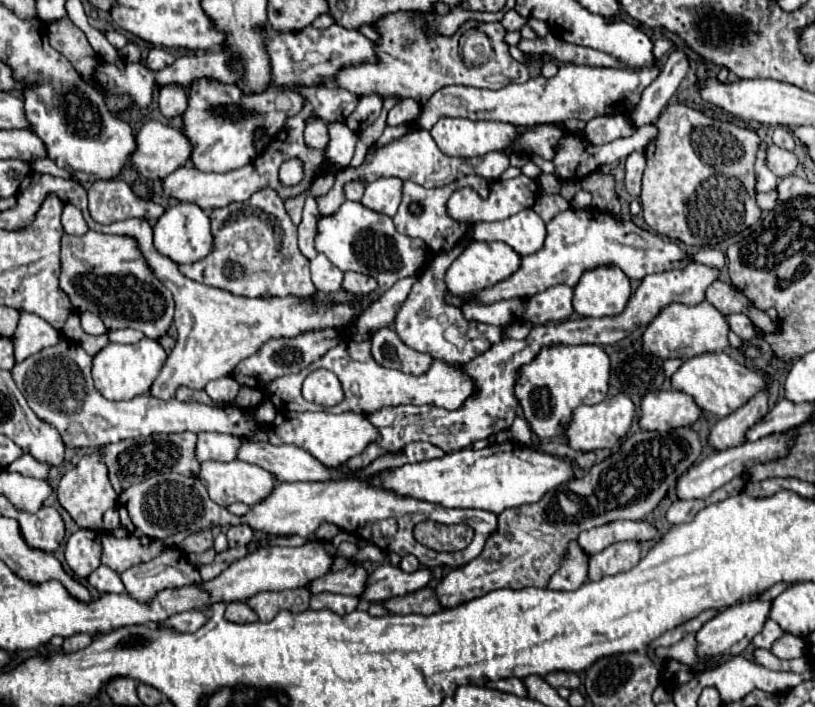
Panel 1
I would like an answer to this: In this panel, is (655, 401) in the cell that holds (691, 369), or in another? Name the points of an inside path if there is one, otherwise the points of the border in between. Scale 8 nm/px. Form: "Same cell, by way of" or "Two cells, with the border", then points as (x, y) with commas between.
Two cells, with the border (669, 387), (671, 389), (678, 390), (678, 392), (688, 394), (689, 397), (692, 397), (693, 401), (696, 402), (696, 404), (704, 411), (704, 414)

